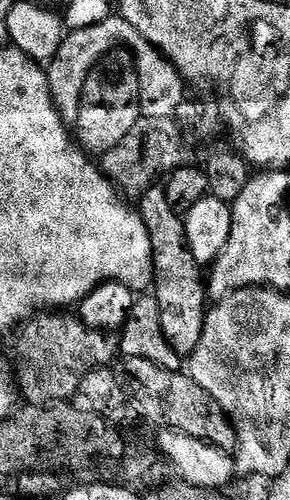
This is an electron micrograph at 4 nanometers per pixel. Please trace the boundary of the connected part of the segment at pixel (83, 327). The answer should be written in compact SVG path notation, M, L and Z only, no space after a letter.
M41 313L23 324L18 334L16 386L23 402L33 407L69 402L79 392L86 373L109 366L118 355L117 336L90 329L76 313Z

